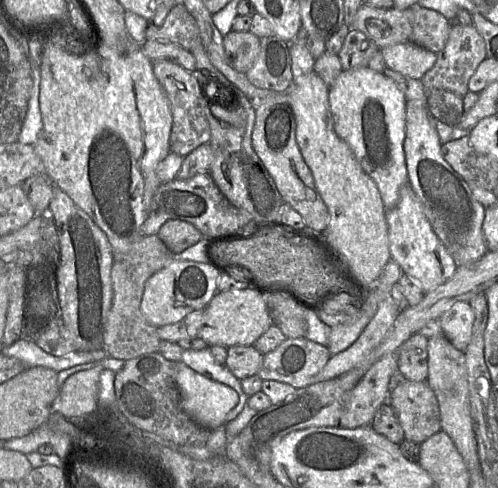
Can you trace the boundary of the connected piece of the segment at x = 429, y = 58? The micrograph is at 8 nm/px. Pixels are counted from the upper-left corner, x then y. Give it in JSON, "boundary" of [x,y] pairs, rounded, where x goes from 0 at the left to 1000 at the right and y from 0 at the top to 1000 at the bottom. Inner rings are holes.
{"boundary":[[[823,84],[765,100],[775,135],[829,162],[845,162],[878,123],[878,109]]]}

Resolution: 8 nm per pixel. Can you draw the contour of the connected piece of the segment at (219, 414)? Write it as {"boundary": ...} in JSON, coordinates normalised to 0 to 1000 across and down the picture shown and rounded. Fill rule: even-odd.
{"boundary":[[[365,740],[355,742],[353,787],[359,797],[363,832],[369,844],[410,877],[432,881],[454,869],[454,857],[476,828],[474,803],[440,783],[392,762]]]}

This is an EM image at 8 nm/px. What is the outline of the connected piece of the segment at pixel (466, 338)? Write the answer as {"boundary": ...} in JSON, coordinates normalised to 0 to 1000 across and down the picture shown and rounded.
{"boundary":[[[916,619],[880,654],[892,691],[920,717],[934,719],[942,707],[954,660],[954,645],[942,619]]]}

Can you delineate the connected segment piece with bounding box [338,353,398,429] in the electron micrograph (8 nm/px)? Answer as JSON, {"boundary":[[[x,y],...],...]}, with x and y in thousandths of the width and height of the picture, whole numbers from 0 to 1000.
{"boundary":[[[797,723],[757,738],[719,787],[693,811],[681,875],[711,879],[743,873],[753,846],[781,816],[781,783],[797,762]]]}

